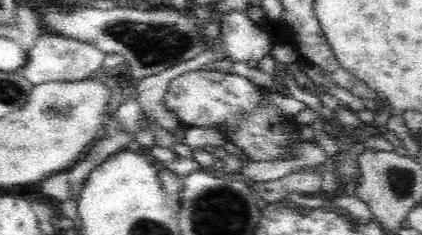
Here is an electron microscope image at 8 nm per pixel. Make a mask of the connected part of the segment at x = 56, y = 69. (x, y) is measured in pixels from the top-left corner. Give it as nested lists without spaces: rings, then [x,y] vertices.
[[[43,32],[36,40],[34,48],[28,51],[28,62],[19,74],[26,77],[33,85],[45,82],[64,82],[64,80],[84,80],[94,70],[102,68],[104,56],[106,56],[104,51],[87,42]]]

